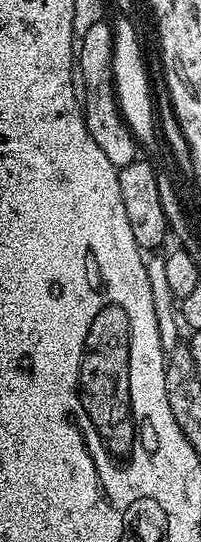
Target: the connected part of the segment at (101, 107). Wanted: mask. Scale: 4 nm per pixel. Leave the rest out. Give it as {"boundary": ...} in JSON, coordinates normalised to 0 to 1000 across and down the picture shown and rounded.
{"boundary":[[[502,39],[383,77],[383,120],[423,140],[428,183],[413,190],[413,220],[433,231],[443,251],[483,264],[483,273],[522,280],[542,303],[572,308],[662,303],[697,290],[692,269],[652,234],[612,218],[592,199],[592,179],[572,168],[572,65],[557,50]]]}

